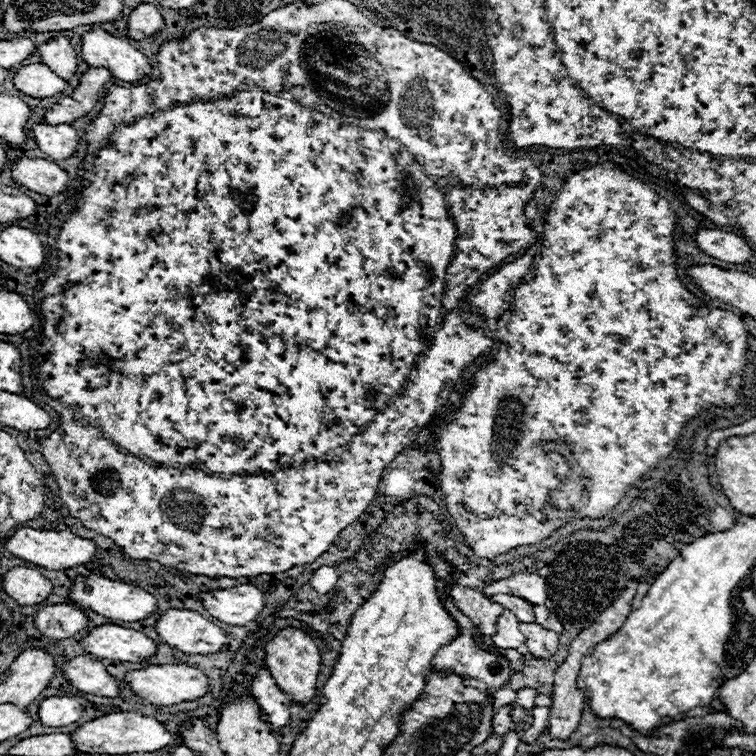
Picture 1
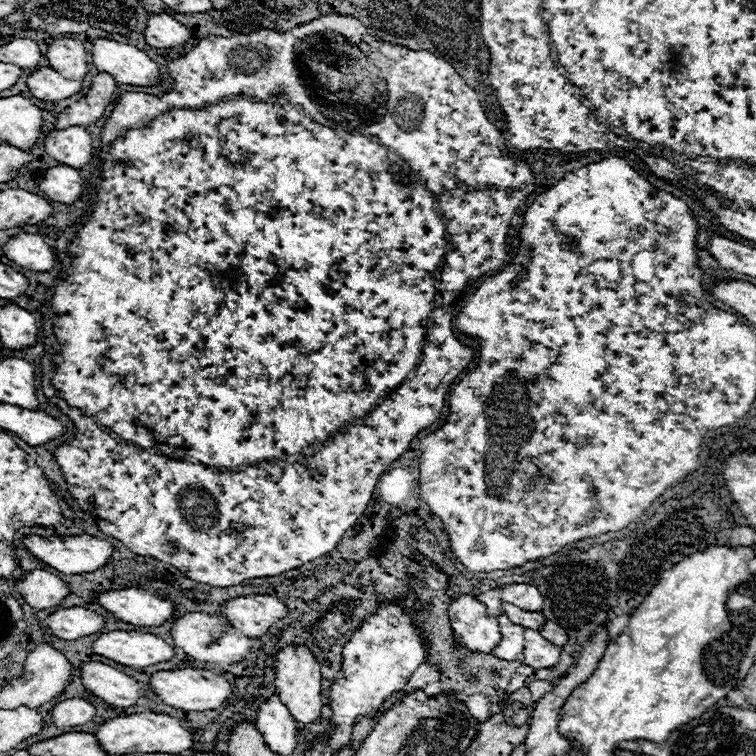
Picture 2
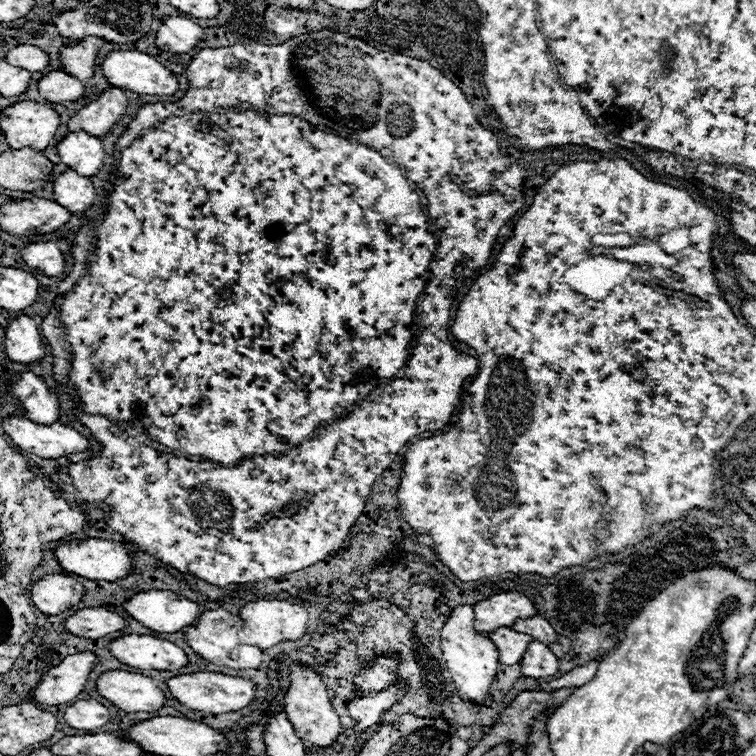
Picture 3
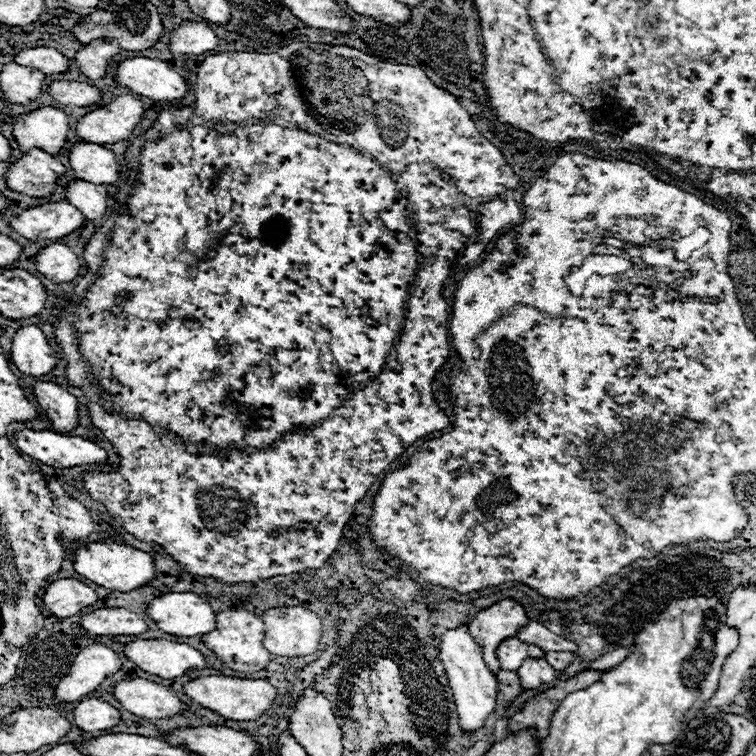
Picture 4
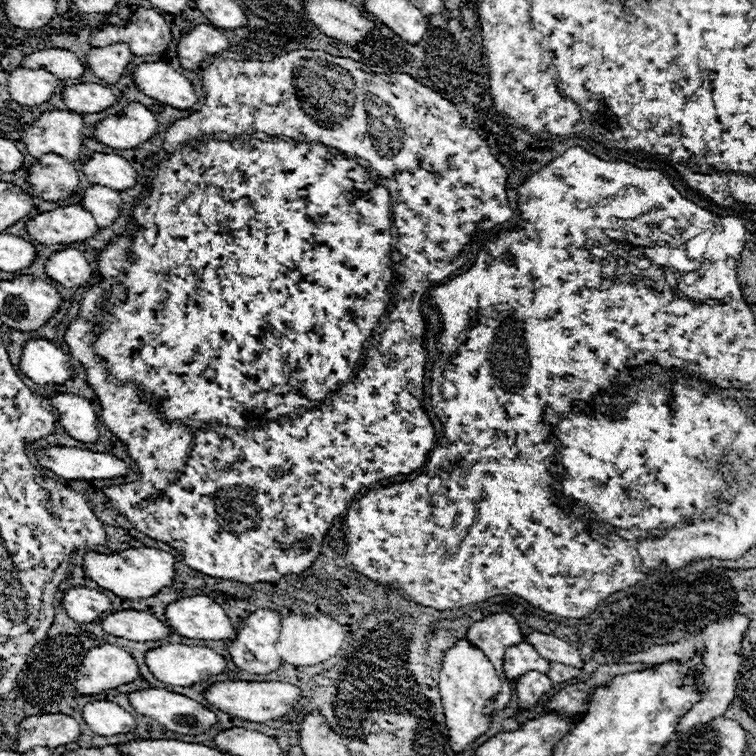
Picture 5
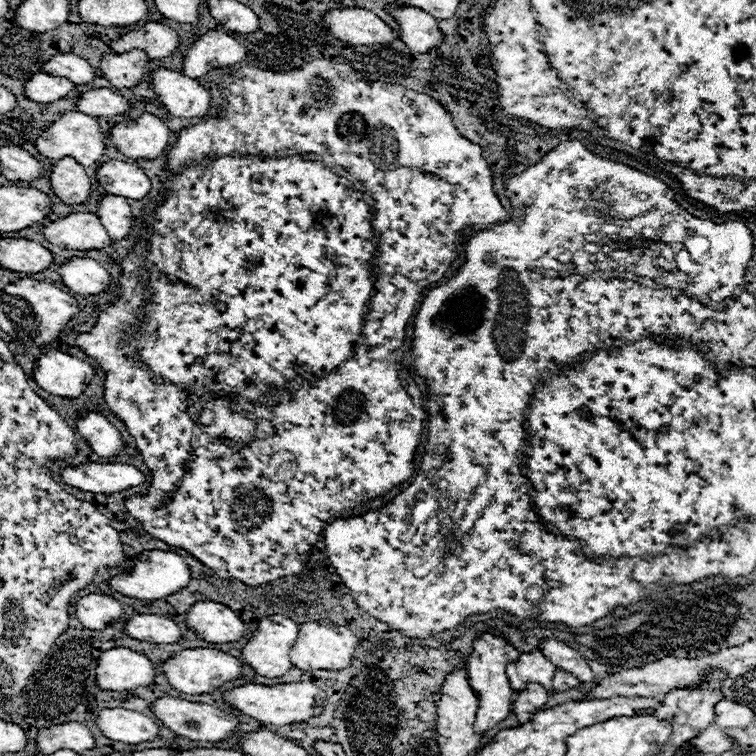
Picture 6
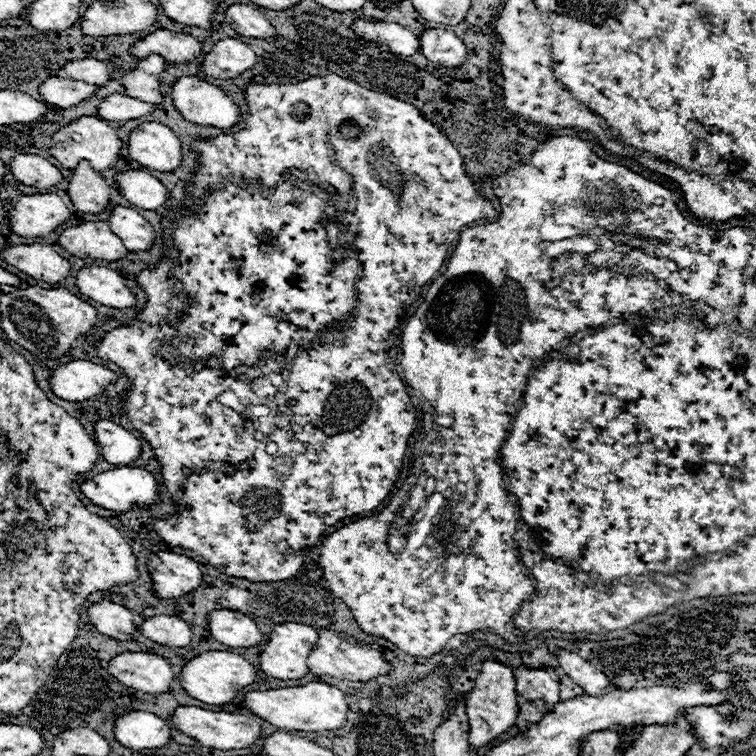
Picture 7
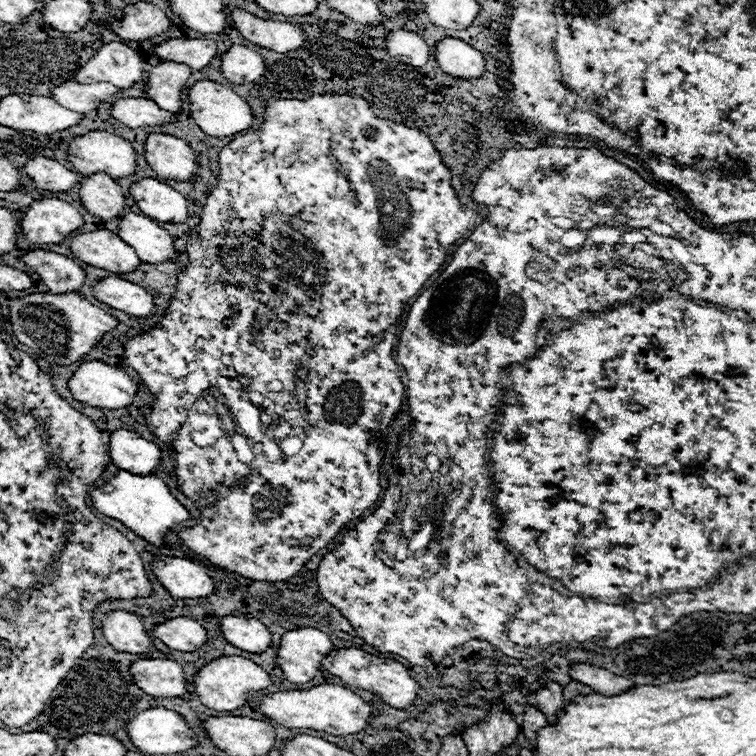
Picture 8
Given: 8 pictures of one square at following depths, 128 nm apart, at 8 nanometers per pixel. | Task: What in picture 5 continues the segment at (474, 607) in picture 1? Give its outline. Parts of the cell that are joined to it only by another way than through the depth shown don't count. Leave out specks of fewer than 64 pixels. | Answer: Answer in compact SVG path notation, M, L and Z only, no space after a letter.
M460 640L446 652L440 672L440 696L446 716L450 748L454 752L464 752L468 744L472 744L478 736L482 736L488 730L490 716L484 716L484 708L488 700L496 696L496 690L500 690L500 680L492 664L484 660L482 652L476 650L470 642Z

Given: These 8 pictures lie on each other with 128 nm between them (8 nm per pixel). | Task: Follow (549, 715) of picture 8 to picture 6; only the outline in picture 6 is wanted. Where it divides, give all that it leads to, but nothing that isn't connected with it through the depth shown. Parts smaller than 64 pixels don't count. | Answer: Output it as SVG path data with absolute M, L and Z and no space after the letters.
M532 652L532 654L522 654L518 662L508 666L508 680L516 692L522 692L530 682L536 682L542 684L548 690L548 694L552 694L554 672L556 666L542 652Z

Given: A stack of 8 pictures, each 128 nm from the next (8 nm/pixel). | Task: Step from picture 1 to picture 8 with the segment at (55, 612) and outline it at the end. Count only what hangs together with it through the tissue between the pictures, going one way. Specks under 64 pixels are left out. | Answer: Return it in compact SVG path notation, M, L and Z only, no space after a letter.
M172 618L154 628L154 636L158 636L166 646L180 652L194 652L206 644L208 632L206 628L192 618Z

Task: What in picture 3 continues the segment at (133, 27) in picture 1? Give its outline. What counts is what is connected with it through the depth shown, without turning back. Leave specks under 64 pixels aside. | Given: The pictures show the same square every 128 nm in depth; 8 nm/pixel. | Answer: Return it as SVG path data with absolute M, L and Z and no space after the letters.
M172 16L162 22L162 26L156 32L156 46L164 52L174 54L186 54L192 48L196 48L198 42L206 38L204 30L190 18Z

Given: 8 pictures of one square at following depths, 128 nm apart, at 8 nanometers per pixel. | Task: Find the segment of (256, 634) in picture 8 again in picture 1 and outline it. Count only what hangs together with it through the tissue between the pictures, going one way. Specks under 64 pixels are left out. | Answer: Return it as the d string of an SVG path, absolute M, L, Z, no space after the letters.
M94 574L76 578L70 598L80 608L90 608L96 614L102 614L102 616L112 618L112 620L124 620L124 622L140 622L144 618L150 618L158 608L158 600L150 592L146 592L146 590L142 590L138 586L112 582L108 578L100 578L100 576L94 576Z

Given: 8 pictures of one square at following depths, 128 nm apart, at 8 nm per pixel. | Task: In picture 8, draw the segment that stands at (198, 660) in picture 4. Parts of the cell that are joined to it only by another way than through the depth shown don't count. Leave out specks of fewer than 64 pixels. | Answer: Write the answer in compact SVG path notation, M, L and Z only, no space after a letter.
M222 656L210 662L208 666L204 666L194 678L196 694L200 696L202 704L218 712L232 712L232 710L242 708L248 702L248 698L256 696L256 692L260 690L266 690L270 684L272 684L270 674L262 666L242 656Z

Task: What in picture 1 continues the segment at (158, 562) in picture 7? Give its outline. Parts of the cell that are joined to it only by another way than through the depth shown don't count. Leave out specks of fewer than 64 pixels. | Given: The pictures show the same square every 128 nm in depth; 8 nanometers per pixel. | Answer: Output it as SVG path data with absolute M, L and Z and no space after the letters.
M20 528L14 532L12 538L6 540L6 550L12 552L16 558L22 558L26 562L32 562L36 566L42 568L50 568L50 570L66 570L66 568L74 568L78 564L86 564L92 560L92 556L96 554L96 544L74 536L72 532L56 532L56 530L36 530L36 528Z

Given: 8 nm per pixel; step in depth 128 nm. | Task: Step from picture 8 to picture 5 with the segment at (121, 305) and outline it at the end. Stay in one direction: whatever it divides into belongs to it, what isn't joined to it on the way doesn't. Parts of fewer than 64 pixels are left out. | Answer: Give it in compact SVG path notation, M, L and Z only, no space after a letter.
M68 248L62 252L56 252L50 256L48 264L46 264L46 274L60 282L66 288L82 288L86 286L92 276L94 276L94 268L92 264L84 258L82 252Z

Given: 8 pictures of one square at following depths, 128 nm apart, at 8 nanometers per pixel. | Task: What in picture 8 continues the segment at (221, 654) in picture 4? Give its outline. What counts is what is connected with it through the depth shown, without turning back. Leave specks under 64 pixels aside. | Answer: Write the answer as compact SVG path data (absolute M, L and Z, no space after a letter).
M316 628L290 630L282 636L276 662L290 682L304 684L322 670L322 660L332 648L332 640Z

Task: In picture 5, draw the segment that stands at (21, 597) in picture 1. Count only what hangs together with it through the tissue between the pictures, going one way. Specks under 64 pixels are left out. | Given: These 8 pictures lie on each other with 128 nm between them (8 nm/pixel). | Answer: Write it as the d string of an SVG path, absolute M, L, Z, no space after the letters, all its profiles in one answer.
M84 586L68 588L64 592L62 604L64 604L66 614L72 616L72 620L82 622L82 624L100 620L106 612L112 610L112 602L106 594L92 588L84 588Z

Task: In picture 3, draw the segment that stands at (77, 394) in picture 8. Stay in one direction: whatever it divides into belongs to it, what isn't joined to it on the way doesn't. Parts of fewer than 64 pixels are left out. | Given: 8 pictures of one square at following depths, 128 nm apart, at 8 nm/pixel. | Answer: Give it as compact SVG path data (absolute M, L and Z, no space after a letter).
M20 316L6 328L6 354L12 362L34 364L46 356L46 344L32 318Z

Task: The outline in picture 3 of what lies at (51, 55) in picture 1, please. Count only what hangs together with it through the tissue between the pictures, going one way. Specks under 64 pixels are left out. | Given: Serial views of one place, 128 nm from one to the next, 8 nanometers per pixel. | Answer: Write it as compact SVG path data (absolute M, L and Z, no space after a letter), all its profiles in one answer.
M90 36L78 44L66 46L66 50L62 52L62 64L64 64L64 72L72 74L74 78L80 78L82 82L94 76L94 70L98 66L98 50L102 46L102 38Z

